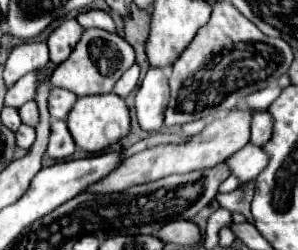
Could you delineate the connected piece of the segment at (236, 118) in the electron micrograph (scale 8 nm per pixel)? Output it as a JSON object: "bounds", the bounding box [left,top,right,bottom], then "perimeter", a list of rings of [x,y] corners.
{"bounds":[88,109,252,193],"perimeter":[[[232,109],[226,117],[210,121],[202,133],[186,137],[186,141],[182,141],[182,143],[156,145],[156,147],[150,147],[142,153],[128,157],[122,163],[122,169],[116,169],[110,177],[106,177],[106,181],[102,181],[102,185],[94,185],[94,189],[88,189],[88,191],[116,193],[116,191],[128,189],[130,185],[142,185],[142,183],[158,181],[162,177],[176,175],[176,173],[184,175],[184,173],[192,173],[192,171],[200,171],[200,169],[214,169],[216,165],[220,165],[230,155],[234,155],[236,151],[240,151],[244,145],[250,143],[250,117],[252,117],[250,111]]]}

